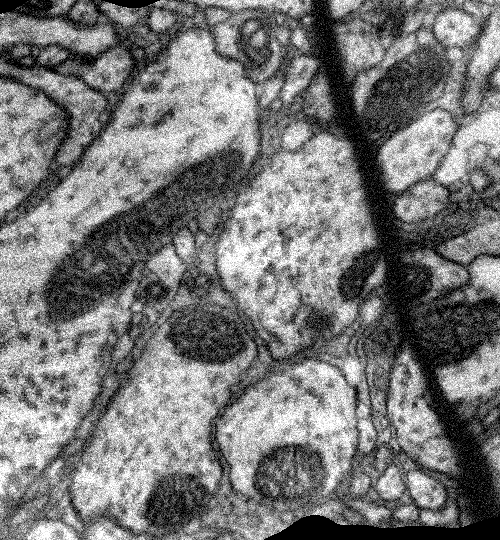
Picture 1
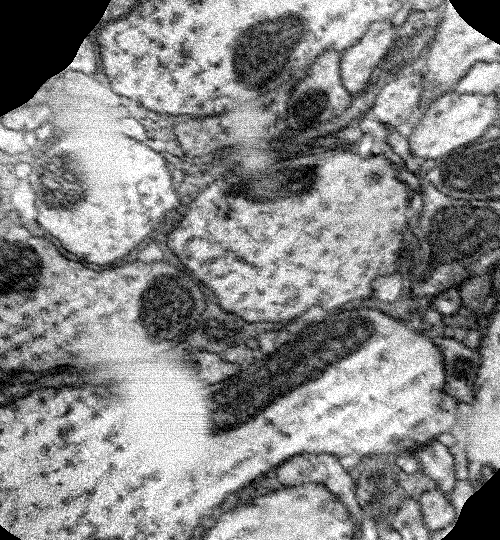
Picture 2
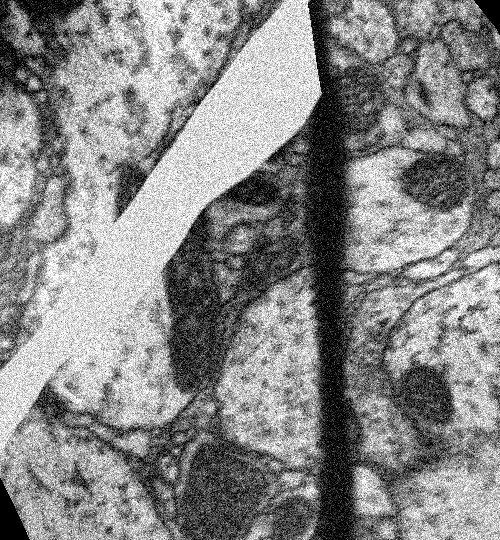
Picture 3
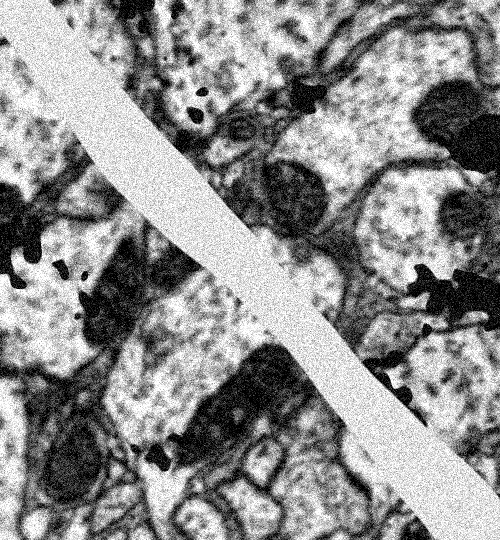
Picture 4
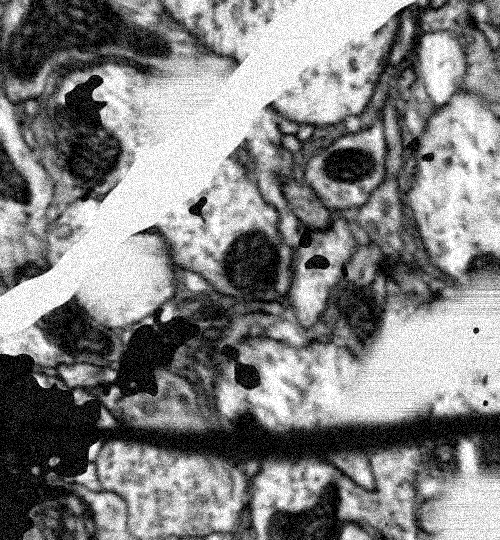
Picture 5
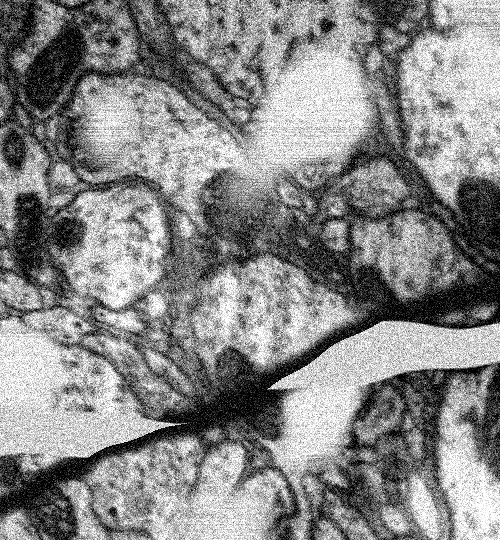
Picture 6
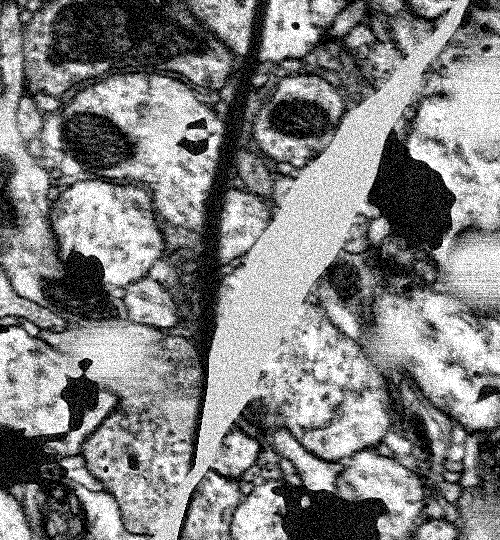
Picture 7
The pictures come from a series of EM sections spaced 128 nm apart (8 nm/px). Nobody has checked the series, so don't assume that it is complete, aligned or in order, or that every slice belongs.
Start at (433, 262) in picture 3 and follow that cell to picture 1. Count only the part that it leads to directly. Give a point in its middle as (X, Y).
(367, 443)

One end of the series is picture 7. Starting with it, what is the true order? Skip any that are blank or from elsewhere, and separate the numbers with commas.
7, 5, 6, 4, 3, 2, 1

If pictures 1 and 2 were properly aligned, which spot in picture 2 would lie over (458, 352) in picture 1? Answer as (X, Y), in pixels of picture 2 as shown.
(254, 36)

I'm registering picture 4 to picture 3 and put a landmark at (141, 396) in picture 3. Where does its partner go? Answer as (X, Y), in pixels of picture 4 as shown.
(54, 320)

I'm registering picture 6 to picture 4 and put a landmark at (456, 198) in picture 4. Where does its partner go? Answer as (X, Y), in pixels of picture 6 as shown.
(69, 219)

